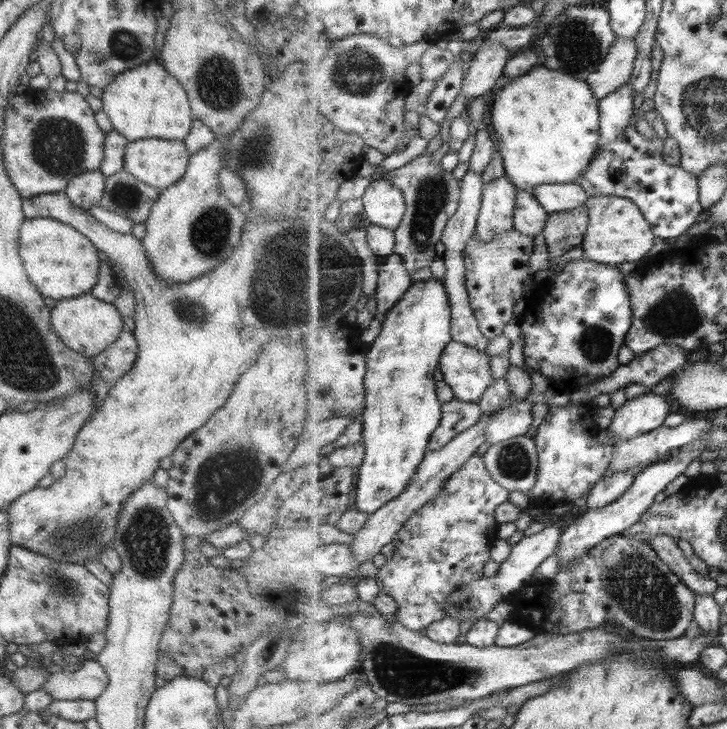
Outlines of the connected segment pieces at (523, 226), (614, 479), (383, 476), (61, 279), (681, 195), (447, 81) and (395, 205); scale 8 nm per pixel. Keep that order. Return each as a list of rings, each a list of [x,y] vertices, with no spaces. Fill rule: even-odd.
[[[520,190],[518,193],[518,209],[516,209],[516,229],[535,238],[537,234],[545,234],[550,212],[531,191]]]
[[[616,472],[611,478],[604,478],[589,494],[588,508],[602,509],[620,501],[622,495],[632,488],[636,480],[637,474],[634,472]]]
[[[433,276],[430,280],[416,282],[402,298],[402,302],[391,310],[383,321],[383,331],[372,345],[369,355],[369,374],[366,378],[367,408],[362,419],[365,423],[364,443],[367,457],[360,467],[357,483],[357,506],[366,514],[373,515],[398,496],[406,492],[417,473],[421,470],[429,453],[430,440],[442,424],[443,403],[438,395],[436,370],[441,369],[441,361],[453,339],[454,312],[450,293],[445,280]]]
[[[54,218],[25,219],[19,238],[19,252],[28,278],[42,296],[66,300],[91,292],[98,282],[101,263],[98,249],[74,226]]]
[[[636,125],[625,130],[624,135],[610,143],[594,163],[578,178],[589,196],[622,196],[630,198],[641,206],[642,212],[653,226],[655,234],[667,241],[684,236],[690,230],[700,214],[705,212],[702,206],[700,178],[686,170],[686,167],[672,166],[664,160],[664,140],[648,140],[638,132]]]
[[[458,55],[456,64],[448,68],[448,74],[445,74],[444,78],[439,81],[431,96],[427,116],[438,125],[446,124],[450,108],[454,106],[456,98],[460,96],[464,88],[463,62],[464,60]]]
[[[384,178],[371,183],[363,196],[373,224],[397,231],[408,210],[404,191]]]

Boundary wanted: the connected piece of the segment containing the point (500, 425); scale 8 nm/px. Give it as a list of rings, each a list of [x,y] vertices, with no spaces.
[[[520,399],[501,413],[493,415],[486,426],[490,446],[528,434],[536,420],[534,418],[535,406],[535,403],[530,400]]]

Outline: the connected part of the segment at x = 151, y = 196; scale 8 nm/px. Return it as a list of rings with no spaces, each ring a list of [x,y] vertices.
[[[124,170],[107,176],[106,191],[99,205],[124,218],[132,218],[136,224],[142,224],[147,222],[160,193],[161,189],[147,185]]]

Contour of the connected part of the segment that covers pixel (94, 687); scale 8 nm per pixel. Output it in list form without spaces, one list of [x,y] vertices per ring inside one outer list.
[[[93,657],[81,659],[80,669],[52,672],[42,689],[54,700],[95,700],[109,683],[105,668]]]

